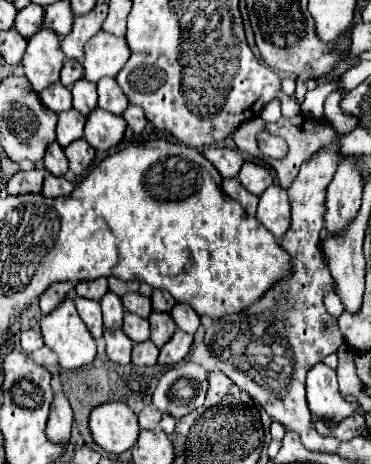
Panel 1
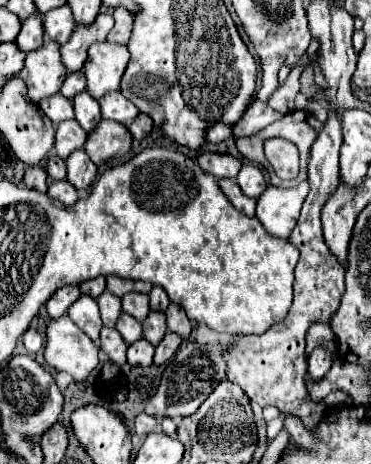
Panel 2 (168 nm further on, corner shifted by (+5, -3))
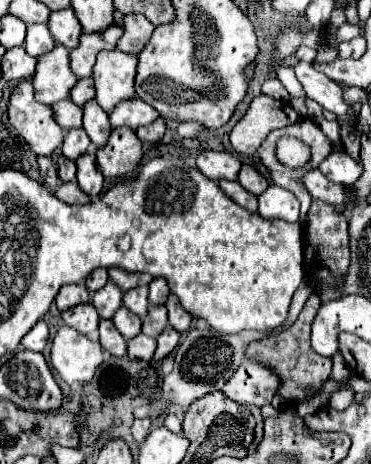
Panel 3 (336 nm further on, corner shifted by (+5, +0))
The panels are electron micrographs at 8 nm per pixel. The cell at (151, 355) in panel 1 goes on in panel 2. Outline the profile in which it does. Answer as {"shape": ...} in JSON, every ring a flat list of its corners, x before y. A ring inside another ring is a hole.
{"shape":[[139,339,127,349,127,363,129,365,153,365,153,351,155,347,147,339]]}

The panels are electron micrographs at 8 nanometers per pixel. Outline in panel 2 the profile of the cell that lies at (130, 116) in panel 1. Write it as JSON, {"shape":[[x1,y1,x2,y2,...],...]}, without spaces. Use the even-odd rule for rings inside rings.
{"shape":[[141,113,141,115,129,125,129,131,131,131,131,135,133,135,135,139,143,139,151,129,153,129,153,119,151,119,149,115,145,115,145,113]]}

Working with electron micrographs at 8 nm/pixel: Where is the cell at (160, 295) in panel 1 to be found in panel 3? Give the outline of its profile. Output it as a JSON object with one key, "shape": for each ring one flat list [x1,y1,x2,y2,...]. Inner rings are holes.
{"shape":[[155,278,155,280,149,284,149,302,151,302,153,306,157,306,157,304,165,304,165,302,167,302,167,296,169,296,167,280,163,280,163,278]]}

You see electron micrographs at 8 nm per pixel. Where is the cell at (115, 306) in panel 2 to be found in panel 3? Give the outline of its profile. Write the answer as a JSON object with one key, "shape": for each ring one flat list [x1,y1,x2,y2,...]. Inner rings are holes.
{"shape":[[109,280,99,292,93,294,93,306,97,308,101,318,113,318,117,308,121,306,123,292]]}

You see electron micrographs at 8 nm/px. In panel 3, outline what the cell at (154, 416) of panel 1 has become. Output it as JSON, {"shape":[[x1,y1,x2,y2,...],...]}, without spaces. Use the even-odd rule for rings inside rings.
{"shape":[[149,418,135,420,135,422,133,422,133,428,131,428,131,432,133,432,133,438,135,438,139,444,141,444,141,442,147,438,149,430,151,430,151,420,149,420]]}

